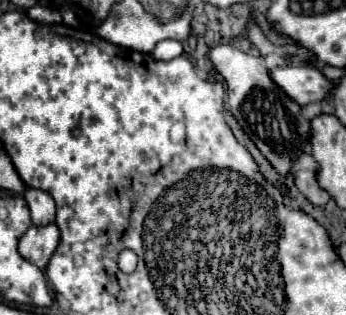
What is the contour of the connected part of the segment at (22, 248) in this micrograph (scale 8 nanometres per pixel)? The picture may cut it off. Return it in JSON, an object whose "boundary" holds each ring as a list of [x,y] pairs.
{"boundary":[[[55,222],[47,226],[31,226],[19,242],[19,252],[35,266],[45,268],[57,244],[59,244],[59,228],[55,226]]]}

